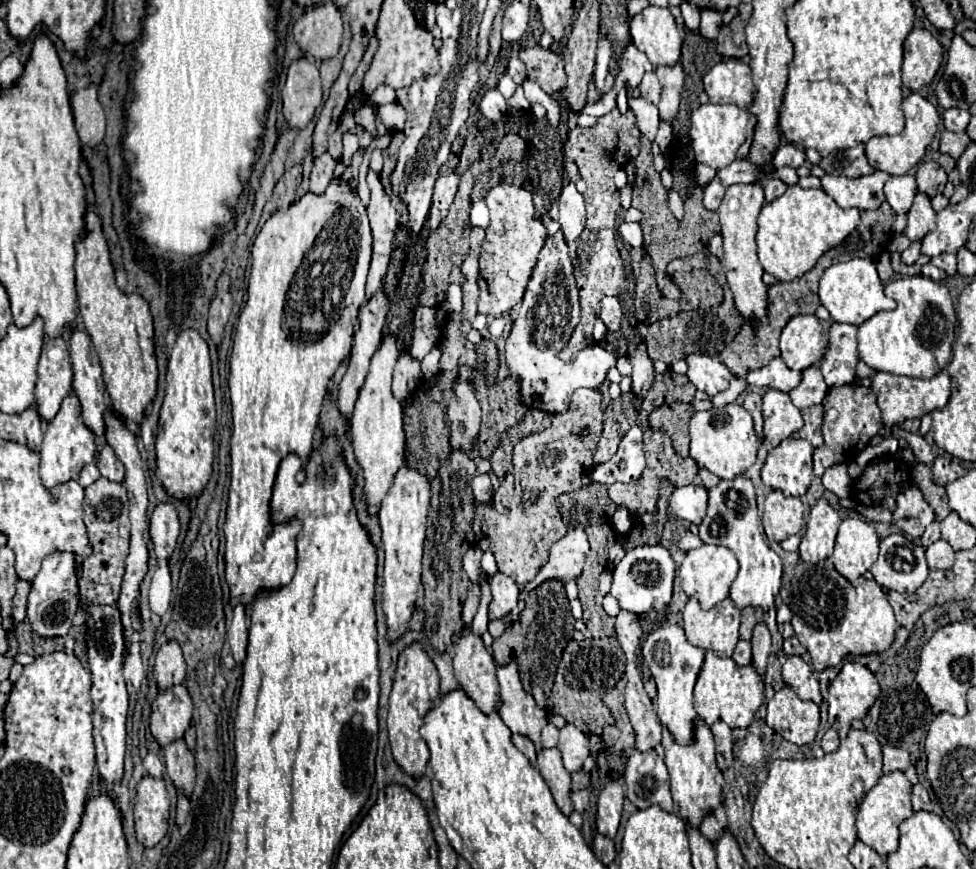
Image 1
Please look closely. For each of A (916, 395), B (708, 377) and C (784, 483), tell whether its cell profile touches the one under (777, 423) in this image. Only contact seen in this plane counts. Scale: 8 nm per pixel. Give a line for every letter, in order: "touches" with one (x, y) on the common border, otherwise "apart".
A: apart
B: apart
C: touches (781, 441)

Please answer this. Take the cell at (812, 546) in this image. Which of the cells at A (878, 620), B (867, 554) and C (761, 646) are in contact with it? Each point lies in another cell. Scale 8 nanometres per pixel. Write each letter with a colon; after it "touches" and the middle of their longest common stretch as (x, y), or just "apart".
A: touches (818, 563)
B: touches (834, 539)
C: apart

